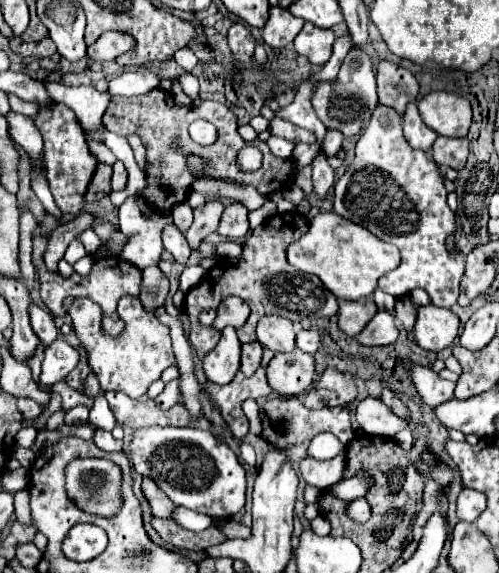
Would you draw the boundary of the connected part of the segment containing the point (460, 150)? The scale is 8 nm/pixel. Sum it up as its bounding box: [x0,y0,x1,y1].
[432,137,468,171]

